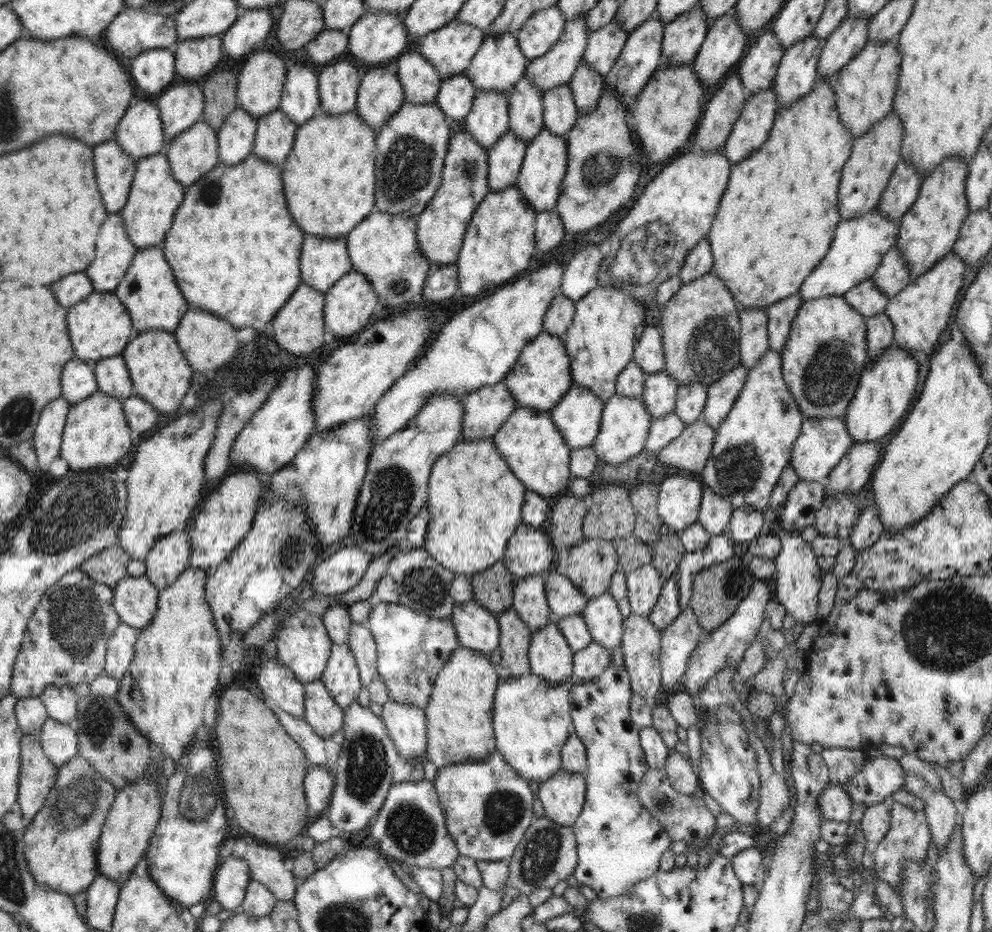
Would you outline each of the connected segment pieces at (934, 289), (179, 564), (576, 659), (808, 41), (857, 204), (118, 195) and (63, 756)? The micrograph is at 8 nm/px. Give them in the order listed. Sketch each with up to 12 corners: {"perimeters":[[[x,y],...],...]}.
{"perimeters":[[[949,252],[885,314],[914,358],[944,340],[966,264]],[[188,528],[160,537],[145,577],[164,591],[189,566]],[[593,640],[573,654],[576,684],[600,676],[609,666],[608,648]],[[811,33],[782,55],[778,110],[817,85],[822,40]],[[890,110],[856,137],[841,170],[841,219],[877,206],[902,159]],[[115,139],[94,146],[108,214],[127,203],[137,162]],[[48,717],[39,736],[56,768],[79,754],[77,732]]]}

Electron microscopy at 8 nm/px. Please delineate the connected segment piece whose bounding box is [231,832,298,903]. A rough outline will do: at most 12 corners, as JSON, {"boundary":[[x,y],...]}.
{"boundary":[[234,832],[231,856],[248,863],[251,880],[293,903],[298,882],[280,851],[246,844]]}

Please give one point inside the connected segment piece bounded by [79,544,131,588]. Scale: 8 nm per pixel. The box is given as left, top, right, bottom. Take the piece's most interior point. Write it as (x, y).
(107, 567)

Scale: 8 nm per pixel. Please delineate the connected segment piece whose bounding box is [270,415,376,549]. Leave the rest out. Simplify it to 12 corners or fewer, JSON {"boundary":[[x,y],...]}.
{"boundary":[[369,418],[312,433],[273,473],[321,548],[351,532]]}

